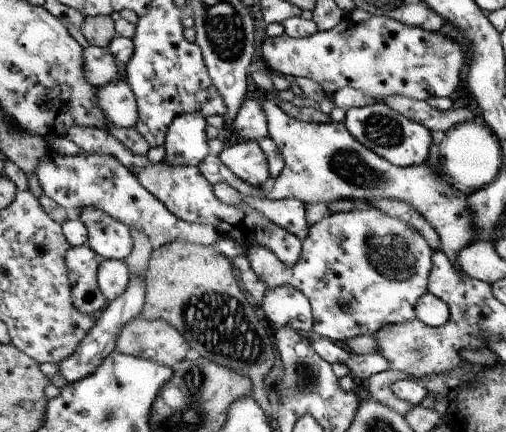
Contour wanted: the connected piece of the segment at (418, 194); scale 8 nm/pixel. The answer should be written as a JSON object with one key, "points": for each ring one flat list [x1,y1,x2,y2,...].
{"points":[[268,95,262,97,261,104,263,110,266,110,268,137,277,145,284,160,283,170,270,181,265,198,296,198,305,204,362,200,372,205,381,199,405,202,431,224,439,235,440,251,446,254,463,276,464,272,457,264,457,256,477,239,477,232,473,232,473,216,467,204,470,196,455,193,438,168,433,170,429,161,405,168,395,166,355,140,343,122,330,120,325,124,315,124,297,120,281,110]]}

